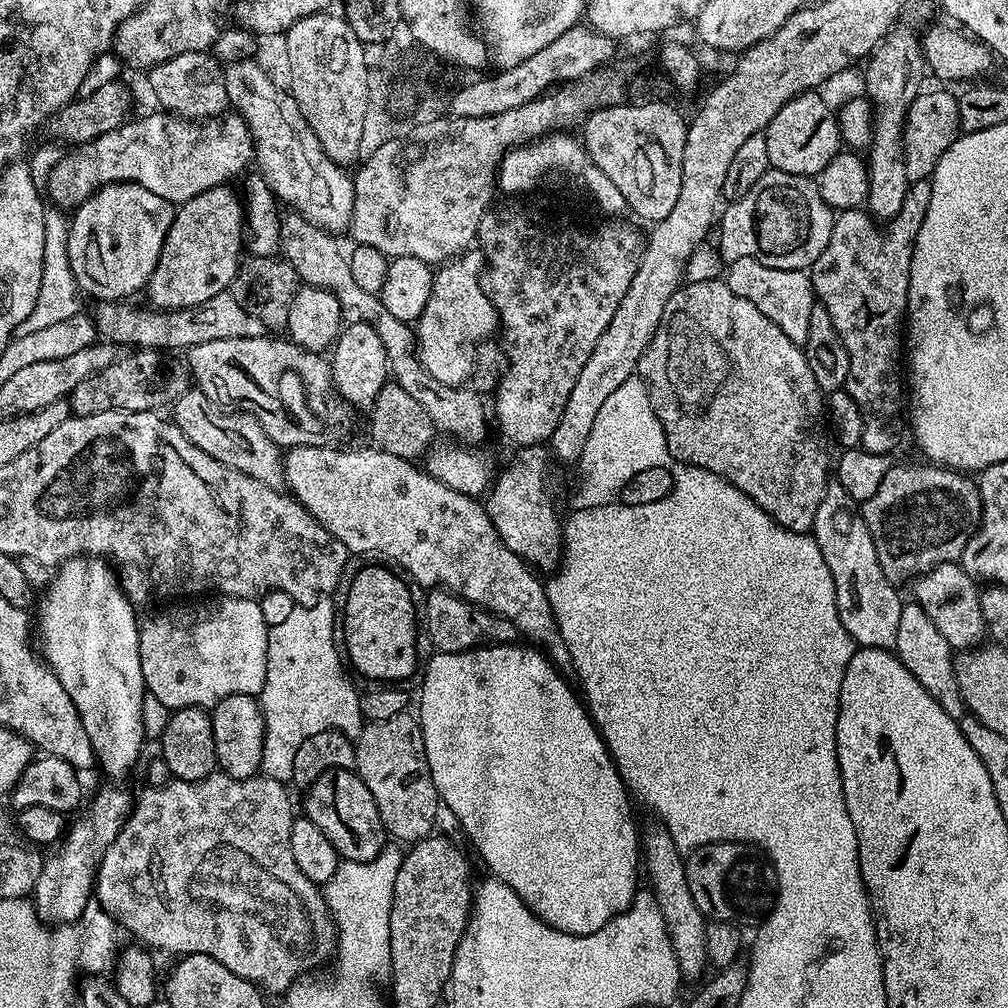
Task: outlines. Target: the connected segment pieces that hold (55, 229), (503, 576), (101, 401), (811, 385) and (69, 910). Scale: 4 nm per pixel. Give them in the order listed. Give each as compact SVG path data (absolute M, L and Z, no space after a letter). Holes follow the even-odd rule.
M52 206L45 211L44 241L42 242L42 282L38 285L38 299L34 301L34 310L30 310L30 314L26 314L26 318L20 322L18 332L21 336L32 334L34 331L43 330L48 326L53 326L56 322L63 322L81 311L81 285L76 281L74 274L70 270L70 254L68 253L69 227L69 219L61 209Z
M340 446L287 449L283 453L287 491L331 536L338 538L349 553L373 552L376 556L385 556L393 560L388 562L397 569L405 568L424 590L441 588L453 592L487 612L514 622L517 633L543 649L557 668L571 669L572 655L560 637L547 587L523 558L504 545L494 522L488 517L487 507L477 497L446 486L426 470L419 472L411 459L396 457L377 446L369 447L352 448L349 452L343 452Z
M133 349L119 355L115 362L90 378L84 379L69 393L71 411L78 416L89 416L94 412L122 409L125 412L153 412L174 404L188 389L188 382L182 378L162 380L159 351L157 349Z
M717 278L717 279L715 279L715 280L706 280L706 281L694 281L694 282L688 282L688 283L685 283L685 284L684 284L684 285L683 285L683 286L681 286L681 287L680 287L680 288L679 288L679 289L678 289L678 291L677 291L677 292L675 292L675 294L674 294L674 295L672 295L672 297L671 297L671 298L670 298L670 302L666 302L666 310L665 310L665 311L664 311L664 313L663 313L663 314L662 314L662 322L661 322L661 323L660 323L660 325L659 325L659 326L658 326L658 330L657 330L657 331L656 331L656 332L655 332L655 334L654 334L654 335L653 335L653 336L652 336L652 341L651 341L651 342L650 342L650 343L648 343L648 345L647 345L647 346L646 346L646 350L645 350L645 351L644 351L644 353L643 353L643 354L642 354L642 358L641 358L641 359L640 359L640 366L639 366L639 369L638 369L638 376L639 376L639 379L641 379L641 380L643 380L643 381L644 381L644 383L645 383L645 384L647 384L647 386L648 386L648 390L649 390L649 391L648 391L648 397L649 397L649 398L650 398L650 402L651 402L651 403L652 403L652 409L653 409L653 410L655 410L655 412L656 412L656 417L657 417L657 418L658 418L658 419L659 419L659 420L660 420L660 431L661 431L661 433L662 433L662 439L663 439L663 440L664 440L664 441L665 441L665 442L667 442L667 443L668 443L668 451L669 451L669 453L671 453L671 455L672 455L672 456L673 456L673 457L674 457L674 456L675 456L675 455L676 455L676 456L677 456L677 458L678 458L678 459L677 459L677 461L680 461L680 462L683 462L683 463L686 463L686 464L693 464L693 466L694 466L694 467L696 467L696 468L705 468L705 469L706 469L706 470L710 470L710 471L711 471L711 472L713 472L713 473L714 473L714 474L718 474L718 475L719 475L719 476L721 476L721 477L722 477L722 478L726 478L726 479L727 479L727 480L729 480L729 481L730 481L730 482L731 482L731 483L732 483L732 484L733 484L733 485L734 485L734 486L738 486L738 490L742 490L742 491L743 491L743 492L745 492L745 494L746 494L746 495L748 495L748 496L749 496L749 498L751 498L751 500L753 500L753 501L754 501L754 502L758 502L758 506L762 506L762 508L763 508L763 509L764 509L764 510L766 510L766 512L767 512L767 513L768 513L768 514L770 514L770 515L771 515L771 516L773 516L773 518L775 518L775 520L777 520L777 521L778 521L778 523L780 523L780 525L782 525L782 527L783 527L783 528L789 528L789 529L790 529L790 530L794 530L794 531L795 531L795 532L808 532L808 531L809 531L809 529L811 529L811 526L812 526L812 523L813 523L813 522L814 522L814 514L815 514L815 513L816 513L816 511L817 511L817 510L818 510L818 502L822 502L822 498L823 498L823 497L824 497L824 493L825 493L825 492L827 492L827 490L828 490L828 485L829 485L829 483L830 483L830 460L829 460L829 464L828 464L828 442L829 442L829 443L830 443L830 432L829 432L829 429L828 429L828 428L827 428L827 427L826 427L826 396L825 396L825 393L823 393L823 392L821 392L821 391L820 391L820 387L819 387L819 386L818 386L818 382L814 382L814 370L810 370L810 362L809 362L809 361L808 361L808 358L807 358L807 355L806 355L806 352L805 352L805 349L804 349L804 348L803 348L803 347L801 347L801 345L798 345L798 344L795 344L795 343L794 343L794 342L790 342L790 338L786 338L786 334L782 334L782 330L778 330L778 326L774 326L774 322L770 322L770 318L766 318L766 314L762 314L762 310L758 310L758 306L754 306L754 302L746 302L746 298L742 298L742 297L741 297L741 296L739 296L739 295L738 295L738 294L734 294L734 290L730 290L730 286L729 286L729 285L728 285L728 283L727 283L727 282L725 282L725 281L724 281L724 280L723 280L723 279L720 279L720 278Z
M104 788L92 800L88 813L67 829L62 843L59 845L60 856L52 856L43 861L43 868L36 889L34 903L36 913L41 920L52 926L70 924L81 919L80 916L88 908L96 886L96 872L100 869L100 860L106 850L118 838L122 826L132 813L133 793L124 788ZM64 844L64 845L63 845Z

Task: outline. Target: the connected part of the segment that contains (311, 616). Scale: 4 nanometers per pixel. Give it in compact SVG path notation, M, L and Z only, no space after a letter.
M325 598L317 604L294 606L283 622L271 625L268 630L266 682L258 697L264 715L260 767L263 775L281 782L291 781L294 754L298 754L298 746L310 734L335 728L355 738L362 727L361 693L352 685L338 647L338 608L332 602Z

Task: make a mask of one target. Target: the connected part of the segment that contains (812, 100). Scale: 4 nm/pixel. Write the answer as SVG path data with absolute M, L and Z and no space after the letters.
M803 92L786 102L762 133L769 165L777 172L819 177L820 172L841 151L837 113L815 92Z

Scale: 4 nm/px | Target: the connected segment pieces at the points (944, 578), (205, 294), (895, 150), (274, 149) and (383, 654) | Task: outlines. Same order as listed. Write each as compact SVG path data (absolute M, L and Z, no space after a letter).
M959 562L939 564L937 568L931 568L924 575L915 577L912 586L911 599L922 606L930 622L934 622L938 634L942 634L942 638L946 638L954 650L977 647L985 639L986 629L980 609L981 589Z
M219 184L190 198L175 209L158 266L146 285L147 303L157 310L189 308L229 291L245 248L246 208L237 189Z
M899 30L889 32L881 40L875 52L867 57L867 64L868 69L863 69L862 72L864 91L871 103L874 119L872 122L872 135L870 137L870 153L872 152L872 157L867 157L866 160L868 165L868 198L866 208L877 221L891 222L898 214L898 210L901 209L910 183L908 168L904 165L904 124L908 121L910 106L920 97L920 93L925 87L924 74L926 76L926 65L921 49L921 41L918 39L917 33L899 32Z
M255 59L234 62L224 68L224 85L228 95L228 103L240 115L252 134L254 145L254 164L269 189L281 202L286 202L293 211L306 218L311 225L318 226L324 232L340 236L351 229L354 210L353 177L343 167L336 165L328 157L326 150L318 142L314 130L302 118L302 110L298 110L298 102L287 91L284 92L268 77L268 72Z
M388 568L362 569L348 588L344 608L342 604L346 660L353 669L356 667L366 679L372 680L368 682L400 682L396 680L406 679L416 668L418 608L412 605L411 590Z

